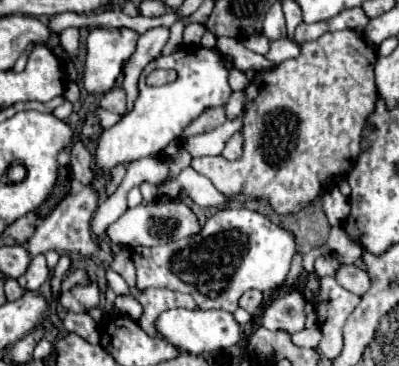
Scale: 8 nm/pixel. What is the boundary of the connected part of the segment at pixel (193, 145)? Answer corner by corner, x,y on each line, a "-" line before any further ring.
244,111
236,117
236,119
228,119
224,125
220,125
218,129
212,129
208,133
202,135
192,135
184,141
184,149
192,155
192,157
204,157
204,155
220,155
224,149
226,139
242,129
242,121
244,121

